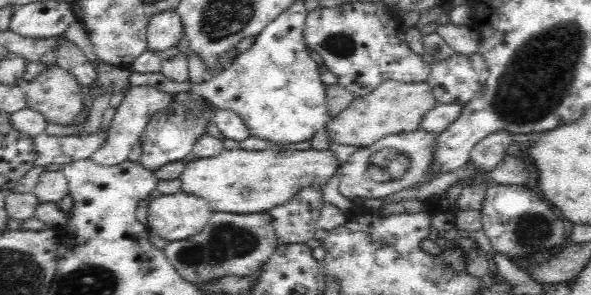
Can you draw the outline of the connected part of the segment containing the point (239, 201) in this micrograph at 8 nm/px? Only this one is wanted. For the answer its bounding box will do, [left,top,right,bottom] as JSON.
[179,147,341,215]

